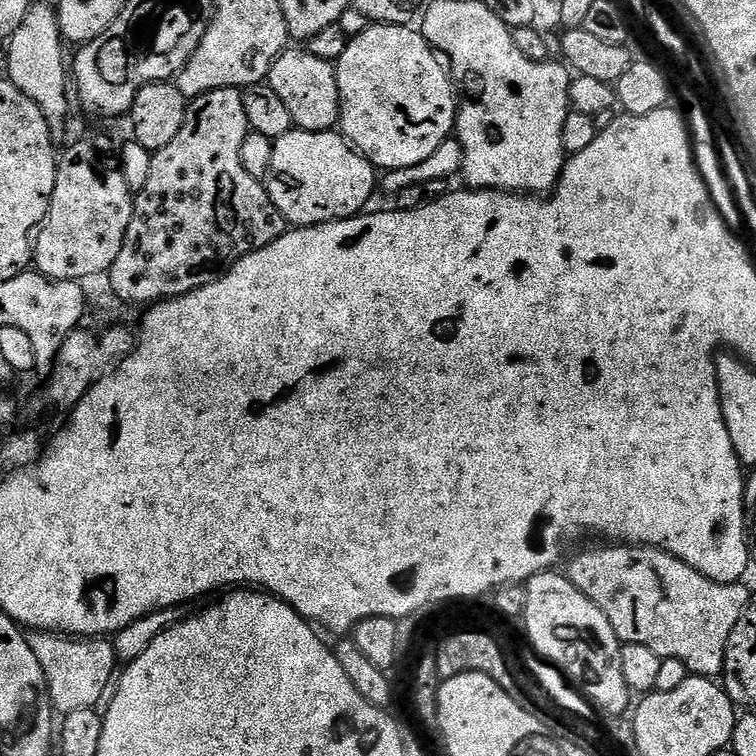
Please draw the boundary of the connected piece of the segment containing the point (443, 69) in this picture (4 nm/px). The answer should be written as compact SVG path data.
M372 24L362 34L358 34L349 39L342 58L335 61L334 64L336 69L336 81L338 82L338 94L340 95L339 131L356 151L360 152L371 164L375 164L377 169L380 170L418 166L418 162L430 158L430 154L434 154L434 150L438 150L438 146L442 146L442 142L453 135L456 127L458 96L454 91L454 81L449 69L446 67L445 61L434 51L432 45L424 39L423 35L421 35L417 29L416 32L414 29L415 27L402 24Z

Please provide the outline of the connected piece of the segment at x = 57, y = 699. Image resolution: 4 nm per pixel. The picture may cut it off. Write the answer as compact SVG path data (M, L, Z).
M33 631L28 636L28 642L45 672L49 702L57 713L67 714L83 708L101 707L102 701L113 687L114 677L118 672L115 650L110 646L105 647L104 664L88 664L88 648L84 645L87 643L67 634Z

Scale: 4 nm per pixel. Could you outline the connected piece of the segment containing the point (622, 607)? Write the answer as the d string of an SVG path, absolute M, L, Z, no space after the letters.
M619 542L604 547L608 548L588 548L573 555L567 561L566 575L610 618L616 637L623 643L654 650L661 660L678 658L678 662L686 662L689 673L719 677L730 634L750 599L745 585L714 582L661 548Z

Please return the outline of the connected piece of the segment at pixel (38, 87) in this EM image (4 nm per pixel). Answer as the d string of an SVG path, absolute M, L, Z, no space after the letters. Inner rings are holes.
M37 2L26 14L26 18L22 18L22 26L18 26L18 30L14 30L14 34L8 37L6 47L8 47L7 79L11 80L14 86L18 86L18 90L22 90L22 94L26 94L26 98L30 98L30 102L34 102L34 106L38 106L38 110L42 110L53 137L60 138L60 135L64 132L64 119L68 116L70 74L66 69L66 60L64 64L66 41L60 35L60 23L56 20L55 7L51 3Z

